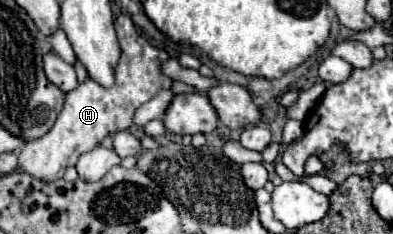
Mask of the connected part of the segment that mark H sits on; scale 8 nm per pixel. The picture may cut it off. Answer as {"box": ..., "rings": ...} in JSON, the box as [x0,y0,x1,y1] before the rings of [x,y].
{"box":[19,16,173,182],"rings":[[[119,16],[115,20],[115,30],[121,44],[121,58],[119,66],[115,70],[115,84],[111,88],[103,88],[93,80],[87,80],[75,88],[75,92],[69,92],[65,96],[65,106],[61,114],[57,116],[53,128],[37,138],[29,140],[19,156],[19,168],[21,172],[27,172],[29,176],[51,182],[63,178],[65,170],[75,166],[77,158],[83,152],[93,150],[101,144],[105,136],[111,136],[119,130],[129,130],[133,126],[135,110],[149,102],[159,90],[171,88],[173,80],[161,72],[163,62],[169,60],[169,54],[151,42],[147,42],[135,28],[129,16]]]}

